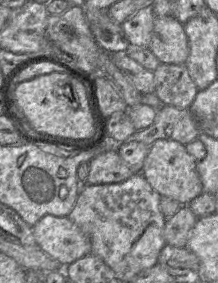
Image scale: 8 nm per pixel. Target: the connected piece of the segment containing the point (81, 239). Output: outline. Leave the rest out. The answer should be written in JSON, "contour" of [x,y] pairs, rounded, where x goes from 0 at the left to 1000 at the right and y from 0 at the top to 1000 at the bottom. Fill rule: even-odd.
{"contour":[[[206,760],[147,813],[170,869],[280,943],[417,894],[413,845],[312,767]]]}

